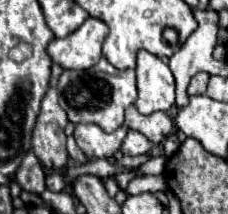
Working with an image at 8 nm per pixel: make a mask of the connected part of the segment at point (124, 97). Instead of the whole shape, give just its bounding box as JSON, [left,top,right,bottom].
[56,59,136,133]

